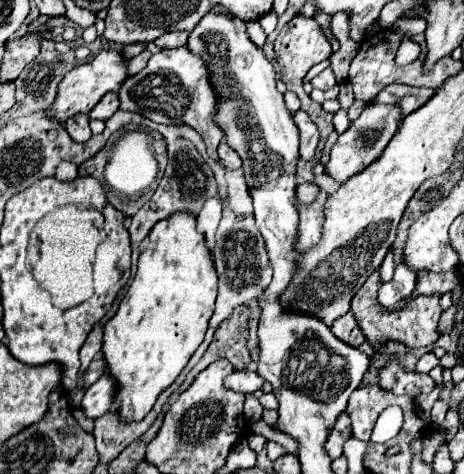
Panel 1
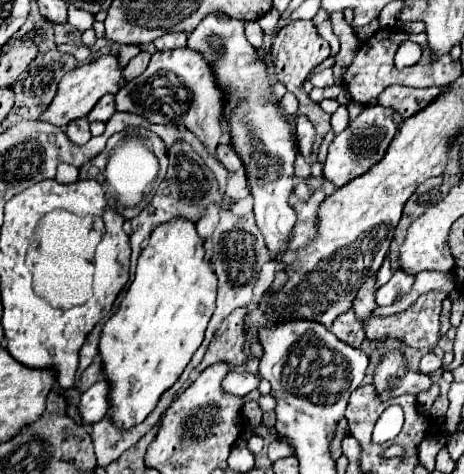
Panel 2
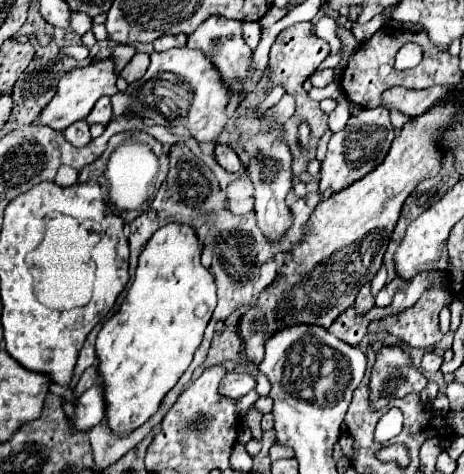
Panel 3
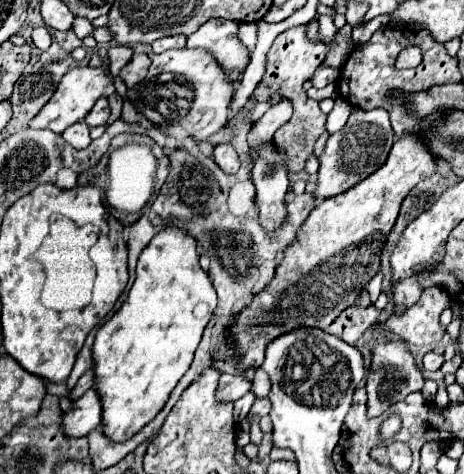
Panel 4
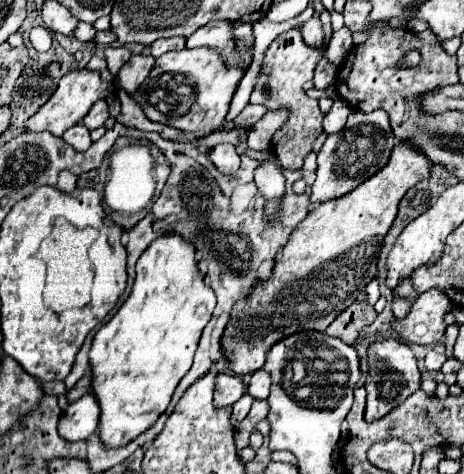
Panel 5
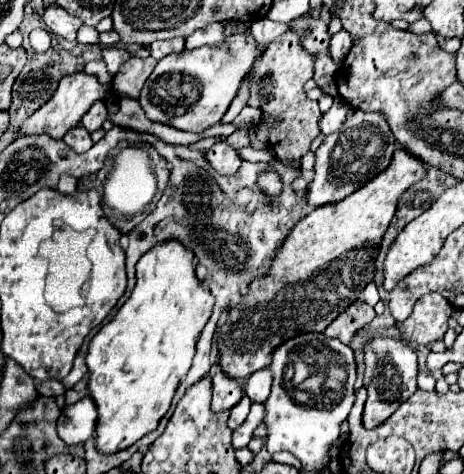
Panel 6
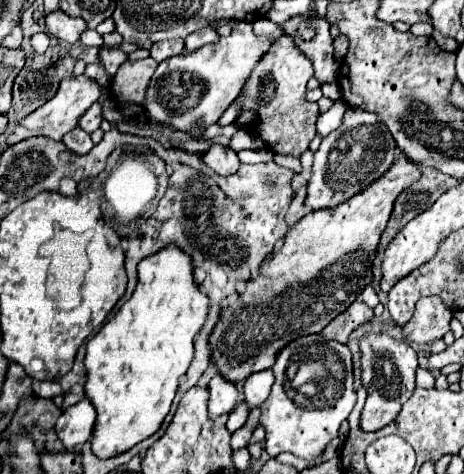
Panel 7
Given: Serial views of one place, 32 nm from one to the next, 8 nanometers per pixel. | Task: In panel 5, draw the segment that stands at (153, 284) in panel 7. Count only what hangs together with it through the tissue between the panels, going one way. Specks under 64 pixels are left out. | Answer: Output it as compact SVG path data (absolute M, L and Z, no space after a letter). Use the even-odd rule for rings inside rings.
M180 236L154 240L136 264L136 282L128 300L92 340L88 362L94 396L86 394L64 410L58 434L68 442L78 442L98 428L100 442L106 448L118 448L154 426L158 416L166 412L178 382L190 370L200 334L214 306L216 296L198 272L192 244L180 240Z

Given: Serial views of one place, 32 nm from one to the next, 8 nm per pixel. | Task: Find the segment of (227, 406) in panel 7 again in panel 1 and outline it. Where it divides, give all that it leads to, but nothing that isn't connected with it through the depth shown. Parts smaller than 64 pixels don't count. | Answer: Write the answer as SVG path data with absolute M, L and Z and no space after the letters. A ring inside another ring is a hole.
M236 370L224 380L224 386L228 390L240 392L240 394L250 394L254 390L260 390L260 384L264 384L264 378L256 372L248 372L248 370Z

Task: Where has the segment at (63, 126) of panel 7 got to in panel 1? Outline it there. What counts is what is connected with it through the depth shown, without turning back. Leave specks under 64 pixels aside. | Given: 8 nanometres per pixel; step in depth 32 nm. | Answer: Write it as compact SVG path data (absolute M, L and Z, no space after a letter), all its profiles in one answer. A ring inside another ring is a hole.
M102 50L94 60L72 68L58 86L58 96L56 96L54 104L50 106L50 110L46 112L48 118L64 124L68 118L72 118L76 114L88 114L104 94L120 90L122 82L126 80L126 66L128 66L128 62L124 62L120 52Z

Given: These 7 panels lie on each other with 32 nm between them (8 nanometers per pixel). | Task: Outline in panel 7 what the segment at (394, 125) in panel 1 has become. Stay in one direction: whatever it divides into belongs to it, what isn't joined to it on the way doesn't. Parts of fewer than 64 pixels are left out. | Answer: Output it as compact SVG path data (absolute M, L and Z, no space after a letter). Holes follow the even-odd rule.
M348 108L340 128L324 136L322 144L314 152L312 178L308 182L304 206L310 210L336 208L338 204L356 196L394 164L394 150L396 142L392 140L388 128L384 128L384 124L380 124L376 116L360 108Z

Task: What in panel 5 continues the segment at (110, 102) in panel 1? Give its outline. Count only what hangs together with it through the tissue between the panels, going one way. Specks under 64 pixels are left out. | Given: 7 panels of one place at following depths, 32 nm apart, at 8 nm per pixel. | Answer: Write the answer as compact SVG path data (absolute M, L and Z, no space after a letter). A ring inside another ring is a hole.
M98 100L92 108L90 108L90 112L84 116L84 120L82 120L82 124L88 128L88 130L94 130L94 128L100 128L100 126L104 126L104 122L108 120L108 104L106 104L106 100Z

